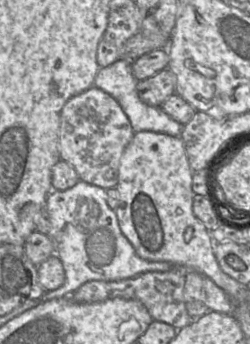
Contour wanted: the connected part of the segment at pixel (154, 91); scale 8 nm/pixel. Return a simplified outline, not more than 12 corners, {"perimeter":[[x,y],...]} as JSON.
{"perimeter":[[169,68],[139,81],[144,103],[161,107],[176,93]]}

